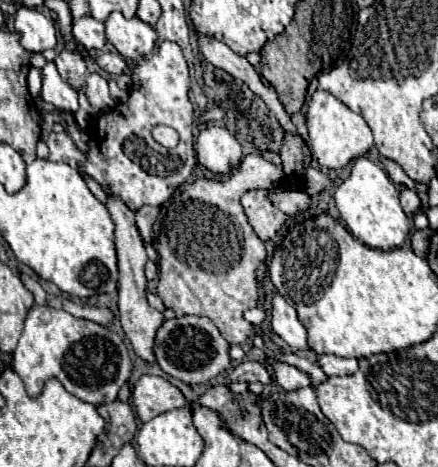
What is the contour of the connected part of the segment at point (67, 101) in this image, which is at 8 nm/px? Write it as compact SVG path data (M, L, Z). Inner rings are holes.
M48 62L48 66L44 66L44 80L42 80L42 98L54 106L58 106L60 110L66 112L76 112L78 110L78 94L72 86L68 86L64 82L64 78L58 74L54 62Z

